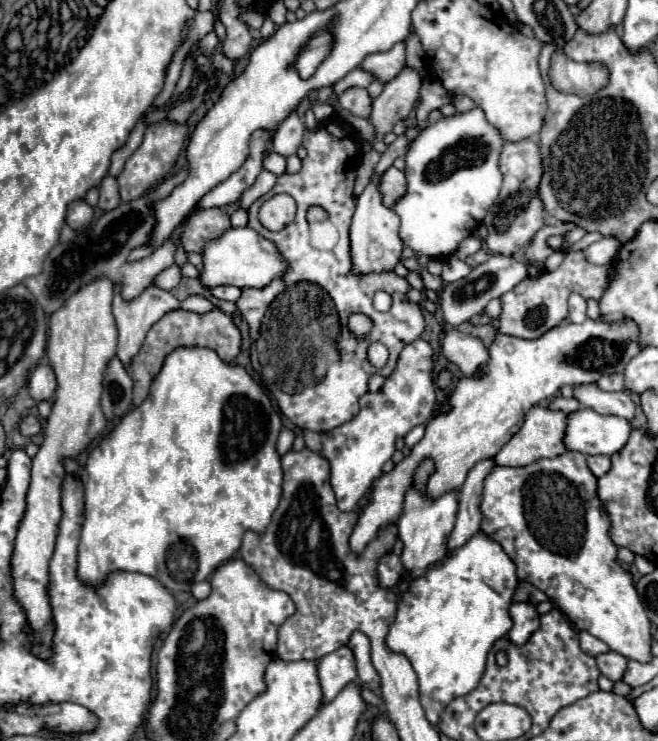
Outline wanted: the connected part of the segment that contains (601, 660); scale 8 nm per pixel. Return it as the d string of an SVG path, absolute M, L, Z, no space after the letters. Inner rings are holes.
M608 651L608 653L598 655L596 663L598 663L598 669L600 669L602 675L606 675L610 681L620 681L622 675L624 675L624 671L626 671L628 659L622 657L620 653Z

